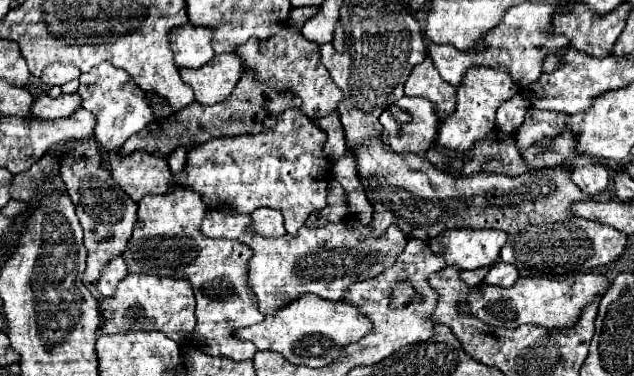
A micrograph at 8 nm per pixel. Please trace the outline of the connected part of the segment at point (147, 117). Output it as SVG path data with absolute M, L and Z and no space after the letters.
M99 63L87 73L81 73L79 83L81 85L77 95L81 97L81 105L95 115L95 137L105 151L119 149L133 133L141 131L153 121L153 111L149 101L145 99L145 91L141 91L141 87L133 83L129 73L115 69L111 63Z

